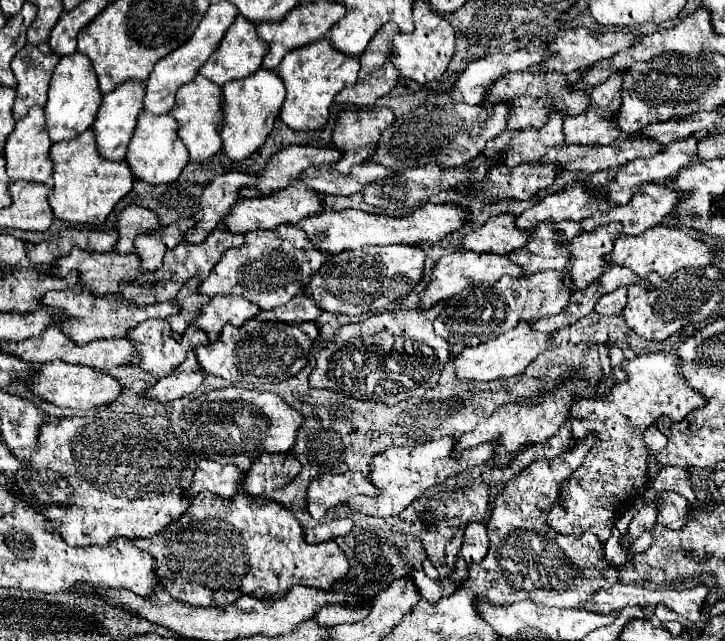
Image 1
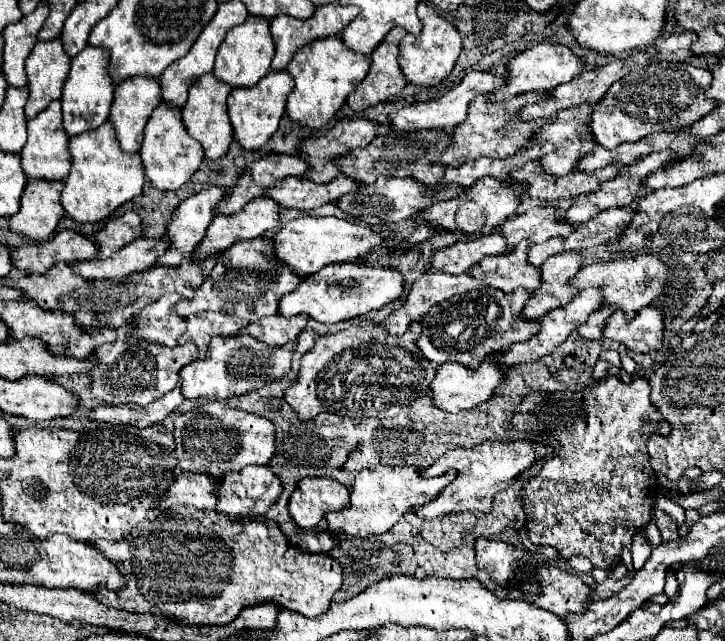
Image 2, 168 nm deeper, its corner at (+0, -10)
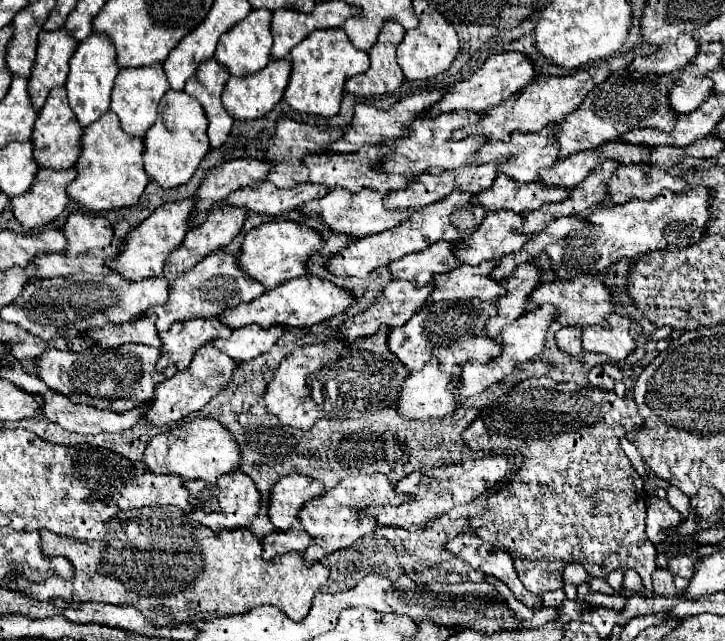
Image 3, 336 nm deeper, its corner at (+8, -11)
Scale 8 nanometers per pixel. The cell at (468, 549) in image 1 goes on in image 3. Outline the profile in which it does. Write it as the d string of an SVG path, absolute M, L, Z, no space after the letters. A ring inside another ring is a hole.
M460 535L444 541L444 549L466 561L472 569L482 571L484 575L492 575L500 579L518 601L522 601L530 609L542 609L540 597L530 593L516 575L514 559L500 547L484 543L476 535Z

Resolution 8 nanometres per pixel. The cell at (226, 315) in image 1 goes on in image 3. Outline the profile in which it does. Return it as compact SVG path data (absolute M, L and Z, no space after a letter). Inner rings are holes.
M192 319L184 323L174 323L168 331L160 333L162 349L156 363L156 371L176 365L176 369L186 369L202 345L214 339L228 339L230 327L224 327L218 319Z

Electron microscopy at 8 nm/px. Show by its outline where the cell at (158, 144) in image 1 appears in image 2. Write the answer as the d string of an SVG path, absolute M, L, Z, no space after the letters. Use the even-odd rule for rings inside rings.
M160 104L148 118L148 124L144 128L144 142L140 148L144 174L152 182L152 186L156 186L158 190L178 190L198 170L198 166L202 164L202 156L202 146L188 136L180 118L180 110Z

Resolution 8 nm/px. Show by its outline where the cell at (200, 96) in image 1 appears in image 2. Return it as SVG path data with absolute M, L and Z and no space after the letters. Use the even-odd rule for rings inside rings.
M204 74L200 80L196 80L190 86L188 102L182 108L182 122L186 132L198 140L204 148L204 160L218 160L228 152L228 146L232 144L232 126L228 124L228 114L226 114L226 98L230 94L230 86L216 80L212 74Z

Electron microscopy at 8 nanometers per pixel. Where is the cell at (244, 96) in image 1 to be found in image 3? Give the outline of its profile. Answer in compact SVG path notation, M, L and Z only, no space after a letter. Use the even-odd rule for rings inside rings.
M272 59L264 69L252 73L252 75L244 75L244 77L230 77L226 87L224 87L224 93L222 93L222 103L224 107L228 107L228 113L234 117L234 119L258 119L258 117L264 117L280 99L282 99L282 93L288 85L288 79L290 79L290 71L292 71L292 65L288 59Z

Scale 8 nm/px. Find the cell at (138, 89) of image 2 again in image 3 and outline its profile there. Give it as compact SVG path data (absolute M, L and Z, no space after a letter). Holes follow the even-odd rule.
M136 67L136 71L120 71L114 79L110 109L120 117L120 125L134 137L144 137L156 121L156 107L162 95L170 89L162 67Z

